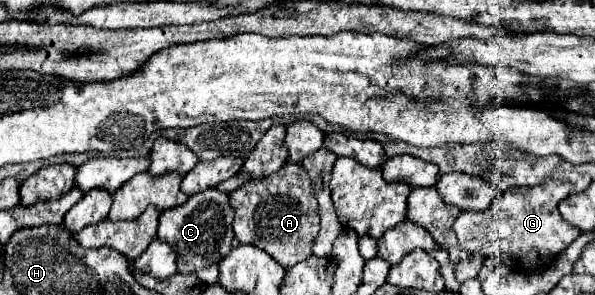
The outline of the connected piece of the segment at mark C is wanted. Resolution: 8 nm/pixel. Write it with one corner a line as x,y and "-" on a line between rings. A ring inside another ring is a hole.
211,188
199,194
189,196
183,206
163,210
159,216
159,232
157,238
171,244
179,258
179,272
189,274
197,268
205,268
211,264
219,264
223,256
233,248
233,208
229,204
229,196

